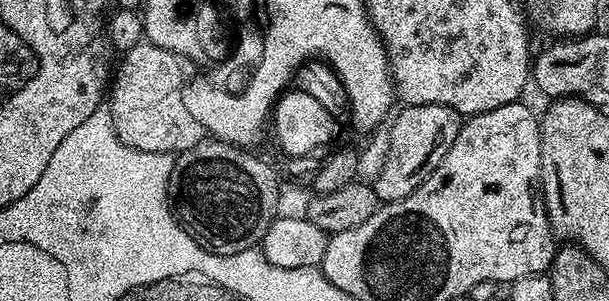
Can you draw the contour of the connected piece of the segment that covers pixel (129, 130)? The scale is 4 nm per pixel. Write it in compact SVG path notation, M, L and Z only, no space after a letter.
M145 41L126 51L121 59L108 99L111 119L119 139L142 152L168 154L199 143L204 137L204 130L185 105L186 78L179 56Z

